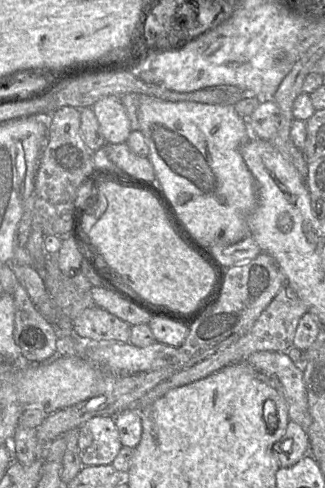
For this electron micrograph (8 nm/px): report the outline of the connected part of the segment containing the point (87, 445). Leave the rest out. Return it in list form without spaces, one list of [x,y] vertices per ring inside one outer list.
[[[95,416],[79,427],[79,455],[83,466],[110,465],[122,448],[115,419]]]

